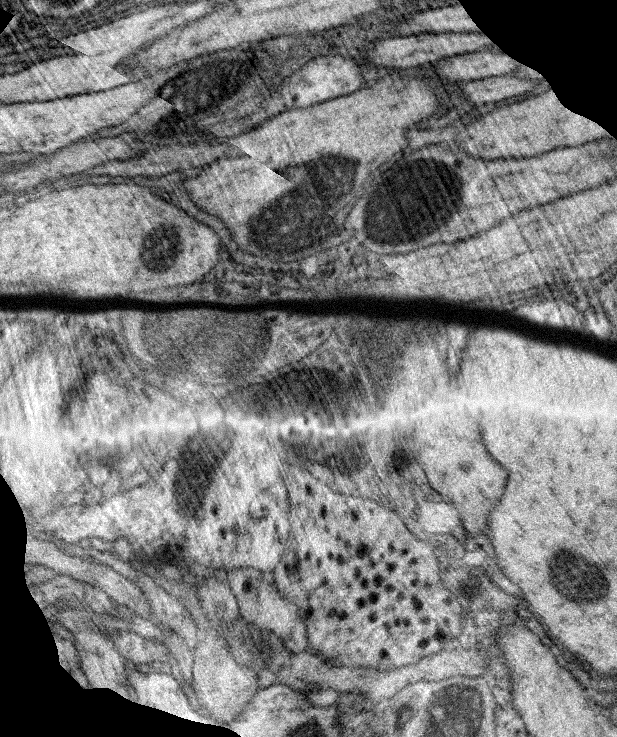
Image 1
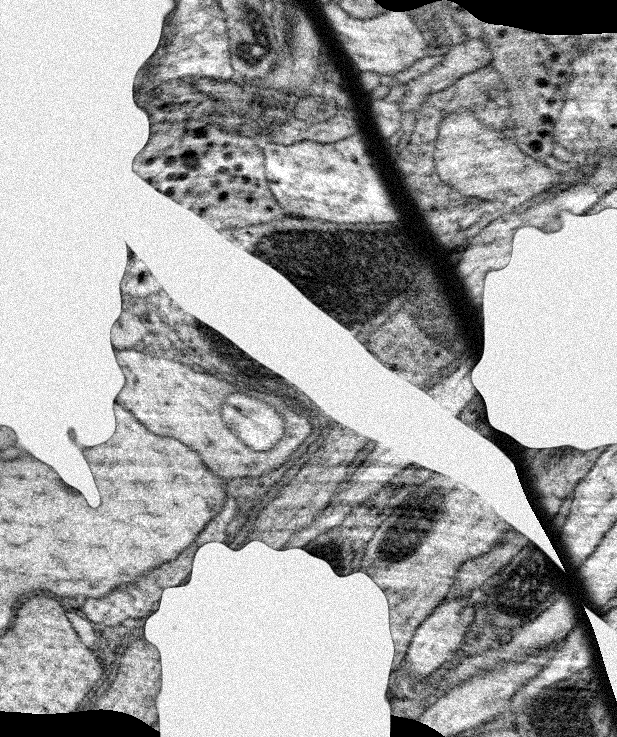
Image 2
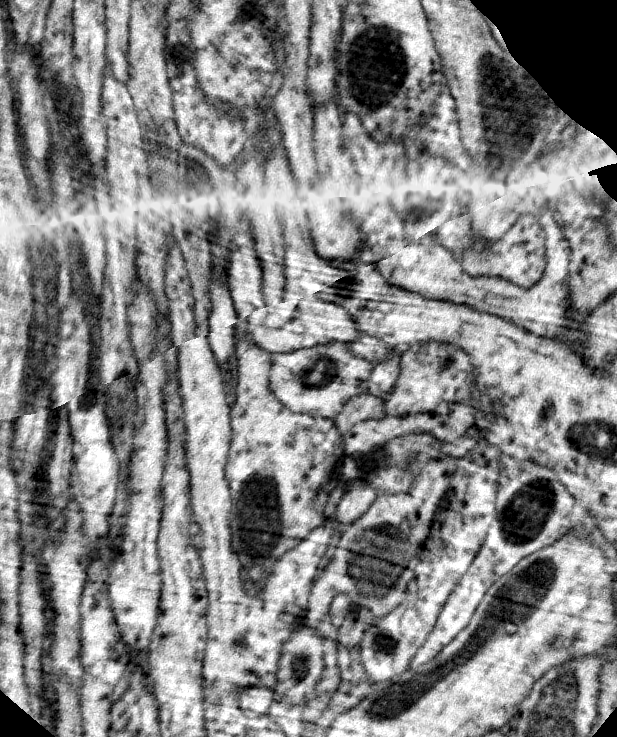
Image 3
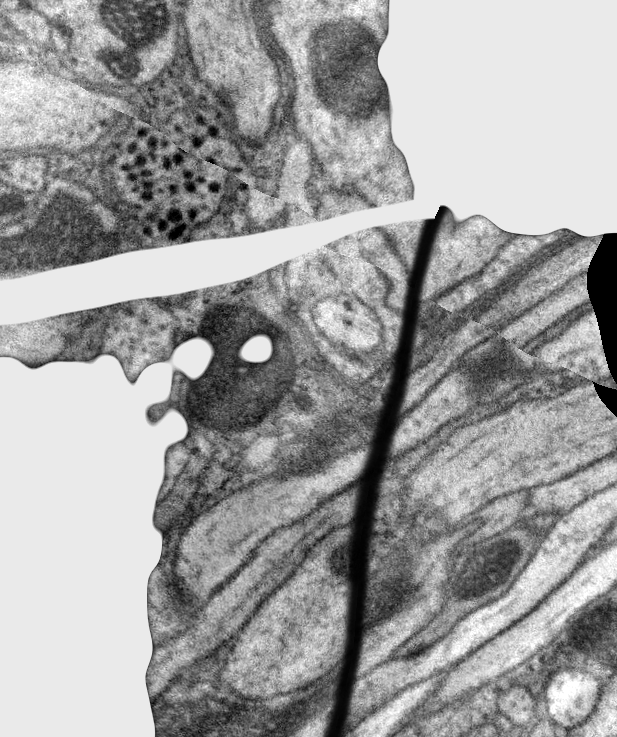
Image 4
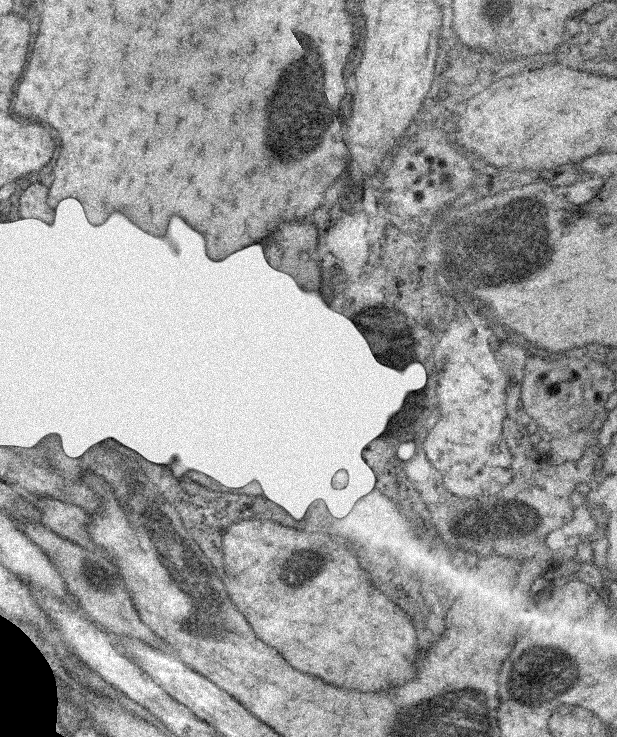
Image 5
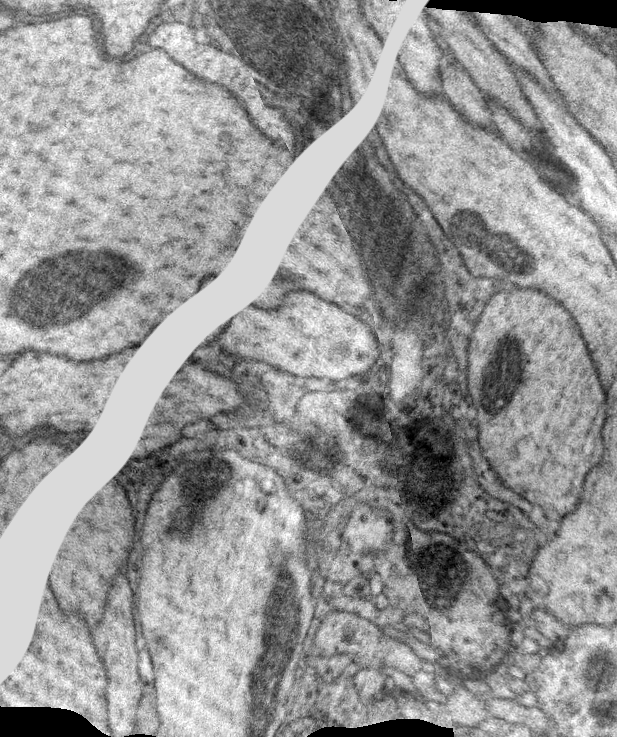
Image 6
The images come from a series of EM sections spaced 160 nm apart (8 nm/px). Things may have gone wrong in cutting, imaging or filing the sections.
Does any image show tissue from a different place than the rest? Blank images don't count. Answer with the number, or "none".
3

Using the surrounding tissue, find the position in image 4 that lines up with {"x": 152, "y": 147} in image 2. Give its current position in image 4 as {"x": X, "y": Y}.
{"x": 124, "y": 153}

